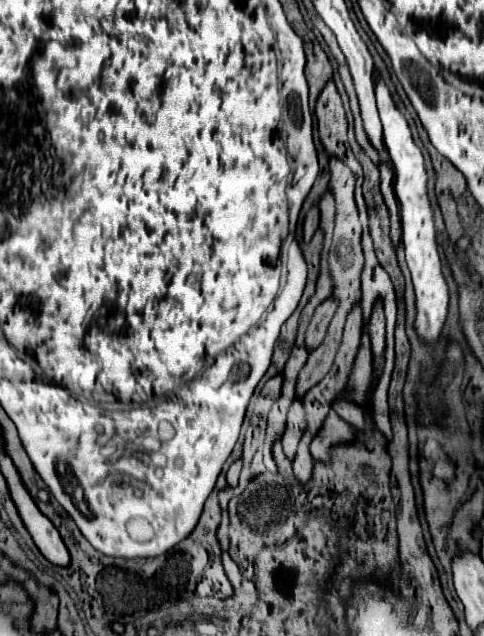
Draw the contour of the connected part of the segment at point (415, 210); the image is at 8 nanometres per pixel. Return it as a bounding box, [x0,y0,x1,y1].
[375,79,449,343]

